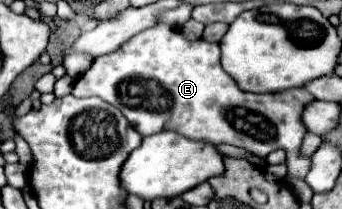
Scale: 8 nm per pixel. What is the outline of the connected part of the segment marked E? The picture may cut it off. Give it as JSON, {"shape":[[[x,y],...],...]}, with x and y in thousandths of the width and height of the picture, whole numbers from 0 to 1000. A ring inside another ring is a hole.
{"shape":[[[488,110],[430,139],[319,263],[295,263],[219,388],[219,464],[284,455],[336,502],[371,579],[418,646],[477,617],[518,627],[558,665],[611,684],[670,684],[781,751],[804,713],[839,713],[845,837],[886,856],[909,789],[904,751],[874,742],[892,646],[880,579],[886,522],[921,483],[898,426],[839,426],[816,445],[722,445],[646,321],[640,206],[547,196],[523,139]]]}

